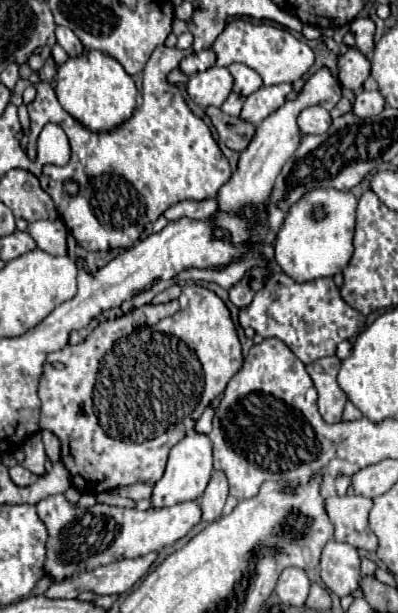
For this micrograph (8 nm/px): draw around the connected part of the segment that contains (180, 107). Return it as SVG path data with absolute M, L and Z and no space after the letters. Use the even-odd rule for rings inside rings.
M163 45L153 51L143 69L143 103L135 115L113 133L91 133L59 105L55 89L47 81L37 85L37 97L27 105L31 119L27 155L35 159L35 141L45 123L53 121L67 133L73 151L71 161L65 167L45 165L41 175L49 179L47 193L79 247L87 251L127 249L167 207L185 199L211 199L219 187L229 181L229 161L221 153L209 127L191 113L179 89L167 81L167 73L177 69L187 53L189 51ZM67 179L79 183L79 195L69 197L63 191Z

